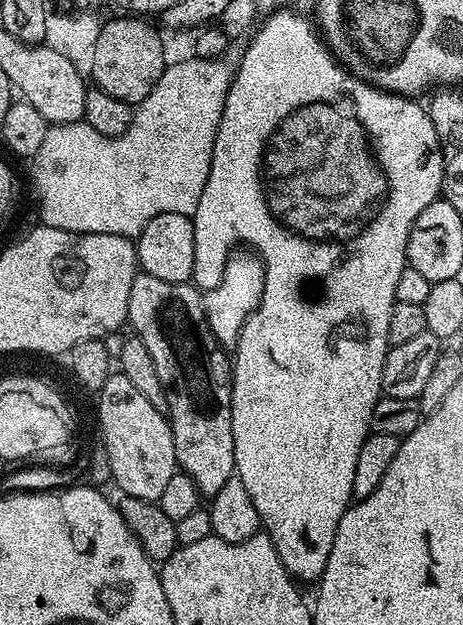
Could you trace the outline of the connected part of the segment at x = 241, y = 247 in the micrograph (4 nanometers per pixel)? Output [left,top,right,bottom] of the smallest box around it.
[204,239,268,344]

